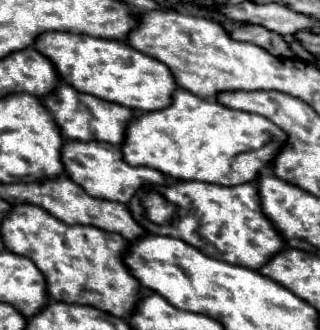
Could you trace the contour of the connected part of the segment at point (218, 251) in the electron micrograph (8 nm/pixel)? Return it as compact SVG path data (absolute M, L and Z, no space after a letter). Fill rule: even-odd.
M168 181L164 185L154 185L152 189L160 191L164 197L168 197L170 203L178 205L178 221L174 225L150 225L144 219L142 211L142 193L148 191L142 187L128 203L128 209L134 217L134 221L144 227L148 233L154 235L170 235L174 239L180 239L198 251L202 251L208 257L242 265L248 269L260 269L272 255L284 249L282 237L272 229L270 221L262 215L260 199L256 193L254 183L242 183L234 187L204 183L204 181Z

